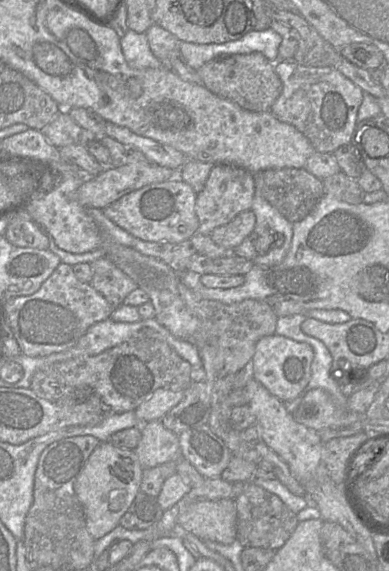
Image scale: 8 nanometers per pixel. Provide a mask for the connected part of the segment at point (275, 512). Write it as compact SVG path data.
M251 482L234 502L237 512L237 540L245 548L278 550L290 538L299 523L296 514L277 495Z

